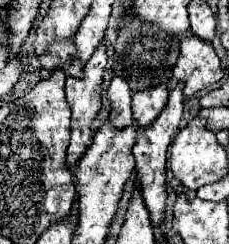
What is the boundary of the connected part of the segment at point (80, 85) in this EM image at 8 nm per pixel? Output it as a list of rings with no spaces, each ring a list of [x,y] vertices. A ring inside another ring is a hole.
[[[105,39],[99,43],[97,51],[91,55],[89,63],[85,63],[83,67],[83,77],[67,77],[65,83],[65,97],[67,103],[71,105],[71,141],[69,141],[69,149],[67,149],[67,163],[69,167],[75,165],[85,147],[91,143],[91,121],[95,119],[99,107],[101,107],[101,93],[103,93],[103,73],[105,73],[105,65],[107,65],[107,51],[105,51]]]

